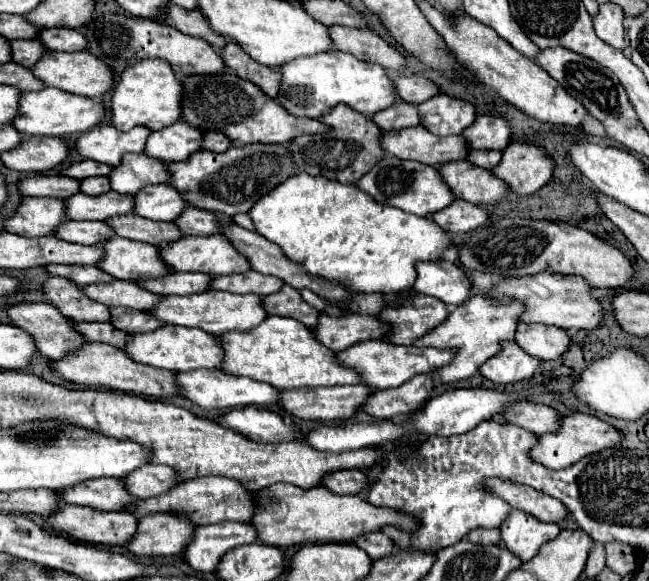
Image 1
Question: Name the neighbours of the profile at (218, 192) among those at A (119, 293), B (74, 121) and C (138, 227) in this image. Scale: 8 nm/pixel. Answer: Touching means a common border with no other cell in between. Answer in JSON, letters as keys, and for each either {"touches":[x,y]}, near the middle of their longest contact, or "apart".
{"A":"apart","B":"apart","C":"apart"}

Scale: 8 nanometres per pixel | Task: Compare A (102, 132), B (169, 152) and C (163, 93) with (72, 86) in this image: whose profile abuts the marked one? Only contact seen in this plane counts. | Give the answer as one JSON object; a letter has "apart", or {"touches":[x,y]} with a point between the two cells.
{"A":"apart","B":"apart","C":{"touches":[112,85]}}

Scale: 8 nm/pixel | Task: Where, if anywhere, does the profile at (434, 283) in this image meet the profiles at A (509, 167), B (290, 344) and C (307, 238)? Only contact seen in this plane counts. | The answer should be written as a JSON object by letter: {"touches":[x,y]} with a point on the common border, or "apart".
{"A":"apart","B":"apart","C":{"touches":[416,269]}}

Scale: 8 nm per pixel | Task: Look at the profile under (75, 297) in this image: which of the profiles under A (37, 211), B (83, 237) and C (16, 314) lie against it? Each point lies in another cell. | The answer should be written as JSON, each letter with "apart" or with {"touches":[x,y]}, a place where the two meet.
{"A":"apart","B":"apart","C":{"touches":[59,311]}}

